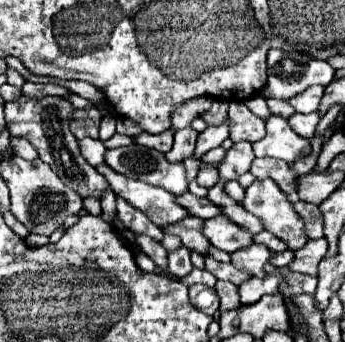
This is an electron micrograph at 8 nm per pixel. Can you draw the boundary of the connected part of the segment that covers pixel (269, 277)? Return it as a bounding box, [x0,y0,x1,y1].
[239,263,281,305]

